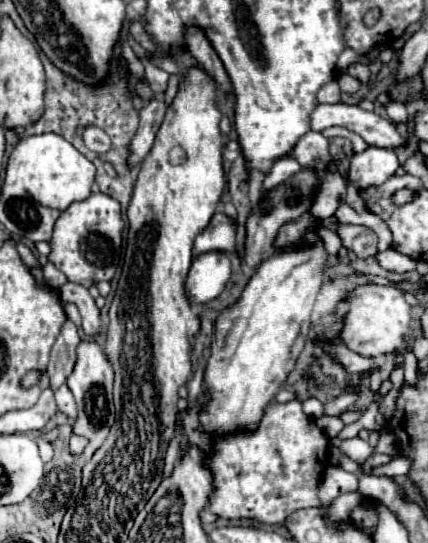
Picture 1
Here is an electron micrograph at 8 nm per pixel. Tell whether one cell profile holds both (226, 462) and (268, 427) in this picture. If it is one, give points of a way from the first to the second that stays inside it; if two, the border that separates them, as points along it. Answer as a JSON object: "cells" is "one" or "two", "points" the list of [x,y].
{"cells":"one","points":[[233,444],[246,440]]}

